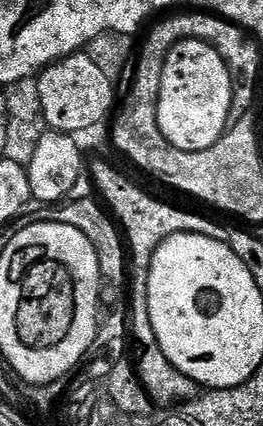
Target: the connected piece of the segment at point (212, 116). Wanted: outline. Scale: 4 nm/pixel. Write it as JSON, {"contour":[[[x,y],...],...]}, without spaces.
{"contour":[[[181,41],[167,55],[161,68],[161,89],[157,92],[157,122],[159,131],[179,151],[194,153],[207,151],[221,140],[231,124],[229,112],[232,107],[232,81],[224,65],[222,50],[208,41]]]}

